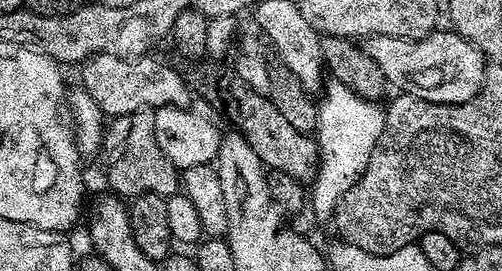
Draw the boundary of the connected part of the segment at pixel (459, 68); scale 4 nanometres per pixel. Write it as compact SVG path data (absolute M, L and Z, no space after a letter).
M432 31L419 40L374 36L363 42L363 49L380 67L387 84L397 92L408 93L441 105L459 105L482 90L486 78L486 56L459 33Z

